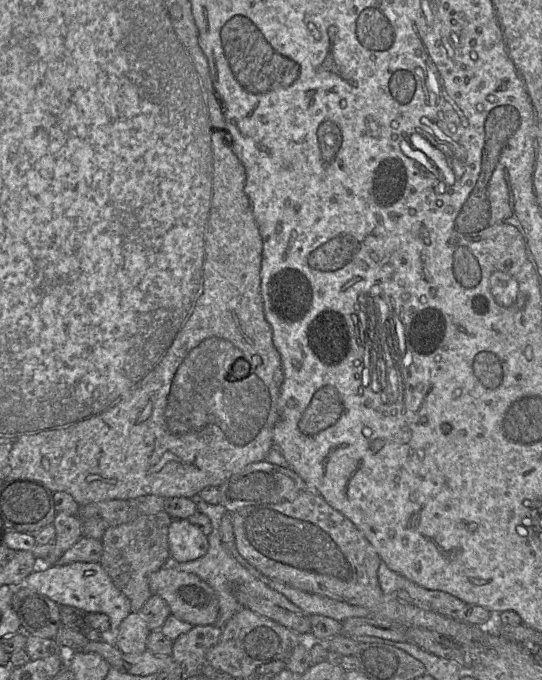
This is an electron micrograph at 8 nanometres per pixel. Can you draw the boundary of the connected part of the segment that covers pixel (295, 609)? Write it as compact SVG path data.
M198 494L190 498L195 505L197 510L205 514L211 521L212 531L207 536L208 538L208 551L207 553L193 561L178 562L173 557L169 557L164 563L162 568L175 569L178 571L185 571L187 573L193 573L200 579L206 582L215 592L218 599L218 618L214 625L219 626L221 629L225 626L228 620L243 608L235 597L235 587L240 584L245 585L255 592L258 596L270 600L275 605L282 607L290 611L293 614L305 614L298 606L293 604L289 599L279 592L271 589L261 580L253 576L243 565L241 565L224 547L221 541L220 524L222 517L227 512L225 507L220 503L216 505L205 502Z

